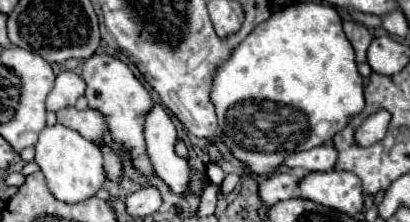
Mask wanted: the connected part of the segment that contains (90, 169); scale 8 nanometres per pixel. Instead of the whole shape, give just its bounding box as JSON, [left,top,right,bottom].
[35,123,105,203]

